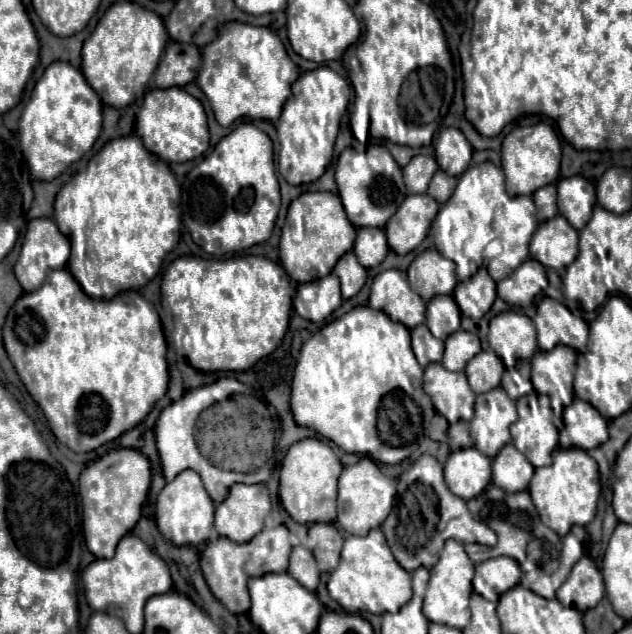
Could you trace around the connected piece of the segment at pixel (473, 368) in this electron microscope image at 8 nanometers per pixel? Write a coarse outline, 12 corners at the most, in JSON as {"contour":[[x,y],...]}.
{"contour":[[481,351],[465,367],[475,393],[499,387],[503,361]]}

